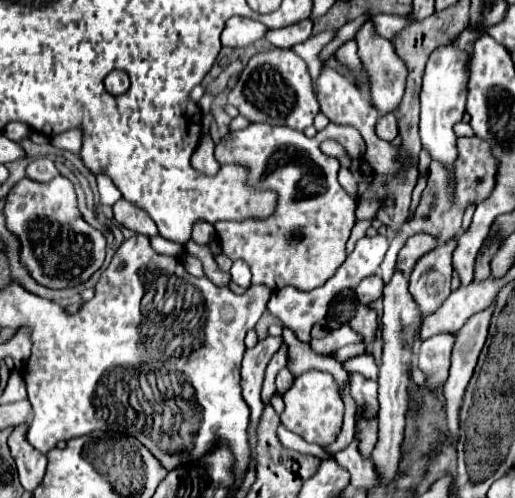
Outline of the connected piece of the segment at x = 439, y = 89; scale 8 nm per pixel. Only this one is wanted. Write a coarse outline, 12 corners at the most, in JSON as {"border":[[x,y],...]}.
{"border":[[439,47],[427,61],[419,137],[449,171],[453,125],[467,99],[467,55]]}

